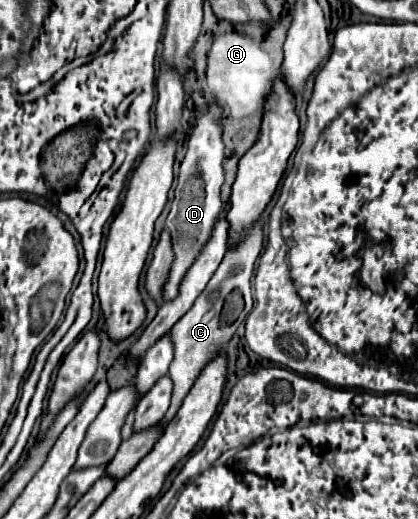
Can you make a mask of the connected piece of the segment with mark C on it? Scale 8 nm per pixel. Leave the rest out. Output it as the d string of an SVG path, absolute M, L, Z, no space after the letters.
M258 224L258 228L252 228L252 232L248 232L248 238L244 238L242 244L238 244L238 248L232 248L230 252L226 252L224 260L220 262L218 270L214 272L214 276L210 278L208 286L204 288L204 292L196 298L194 306L176 322L176 326L170 330L170 340L174 346L174 360L170 364L168 376L174 384L172 388L172 404L166 412L166 416L160 422L160 428L164 430L166 424L174 418L174 414L178 412L178 408L182 406L184 396L188 394L188 390L192 388L192 384L196 382L200 370L206 366L208 360L212 360L212 356L220 350L222 344L228 344L228 340L234 336L236 328L238 328L238 320L224 326L220 322L222 316L222 308L224 308L224 300L230 292L240 290L244 296L244 312L240 316L244 316L248 312L248 308L252 306L252 296L250 296L250 272L254 272L254 262L258 258L262 250L262 224Z

